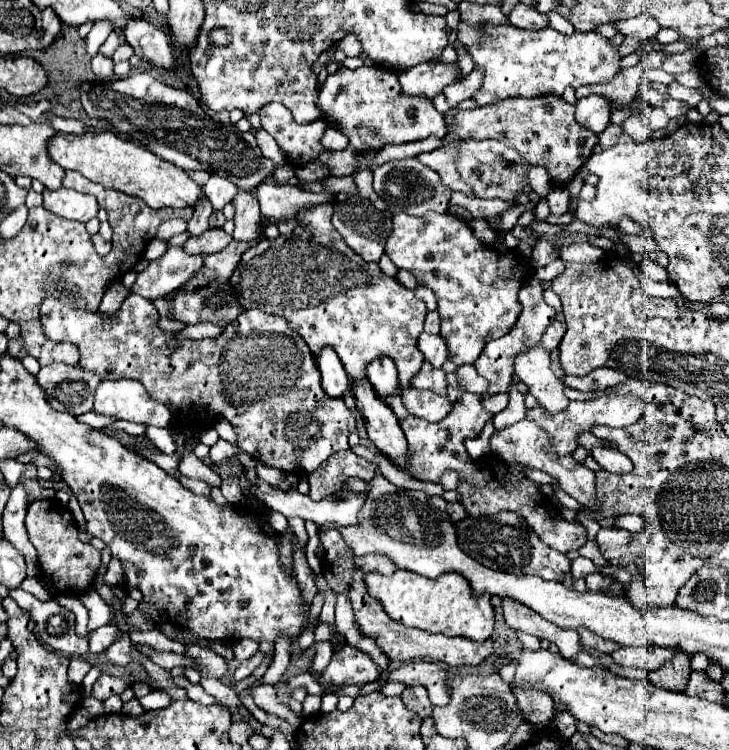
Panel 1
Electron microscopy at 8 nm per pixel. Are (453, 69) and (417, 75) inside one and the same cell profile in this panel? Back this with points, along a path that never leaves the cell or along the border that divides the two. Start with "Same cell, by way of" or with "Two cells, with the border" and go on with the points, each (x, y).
Same cell, by way of (437, 80), (417, 77)

